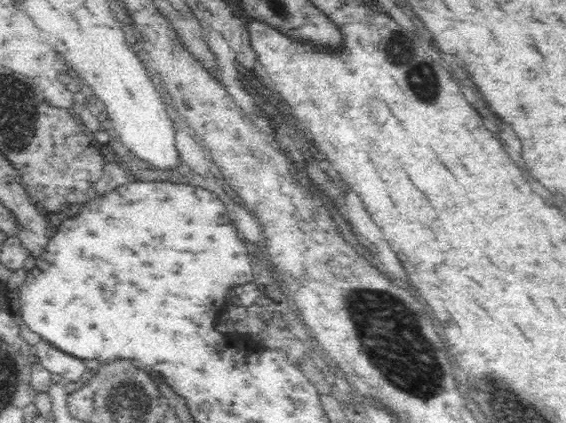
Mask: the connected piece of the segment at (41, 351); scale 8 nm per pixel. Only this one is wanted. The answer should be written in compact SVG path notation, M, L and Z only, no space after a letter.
M44 339L33 348L31 356L51 373L59 374L63 380L69 380L74 384L80 383L87 376L88 366L84 358L62 351Z

